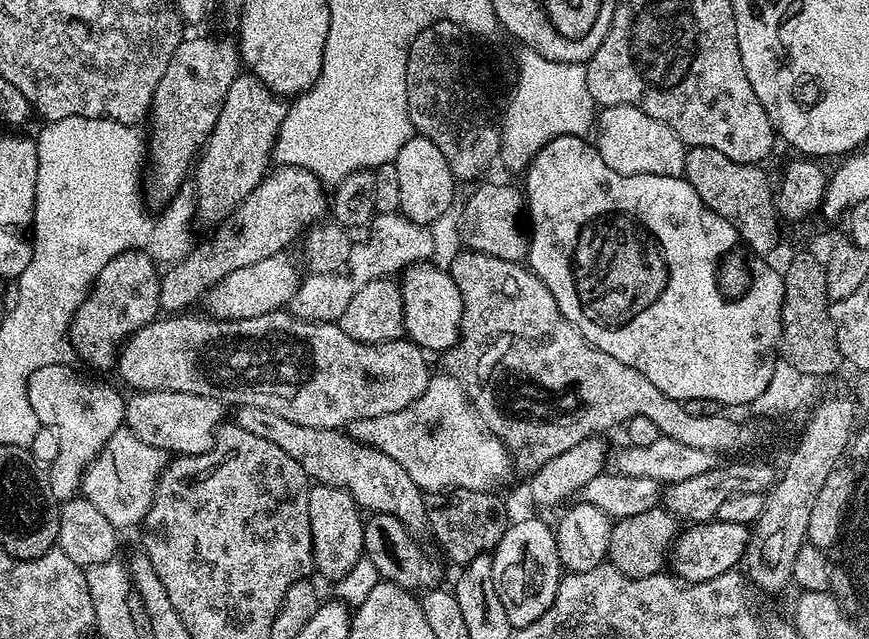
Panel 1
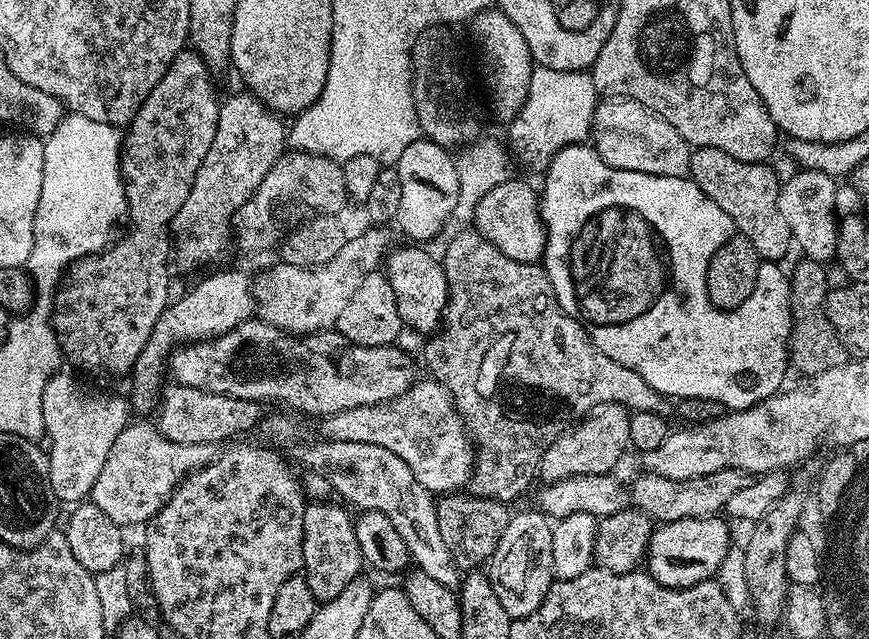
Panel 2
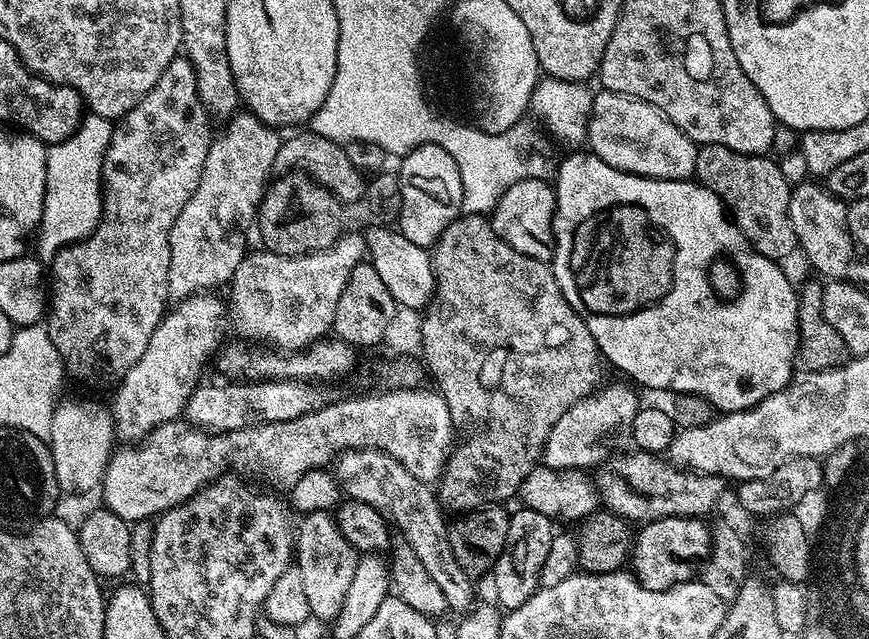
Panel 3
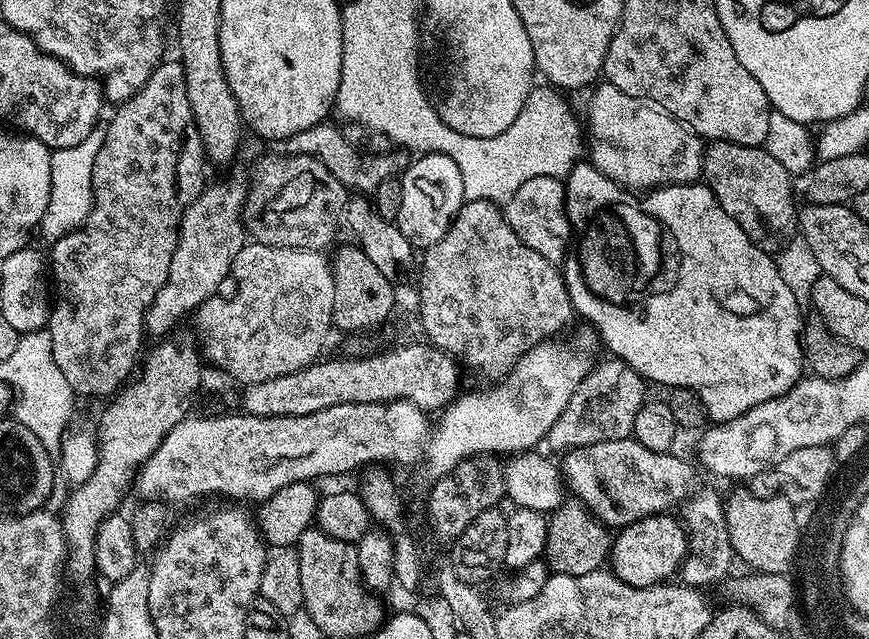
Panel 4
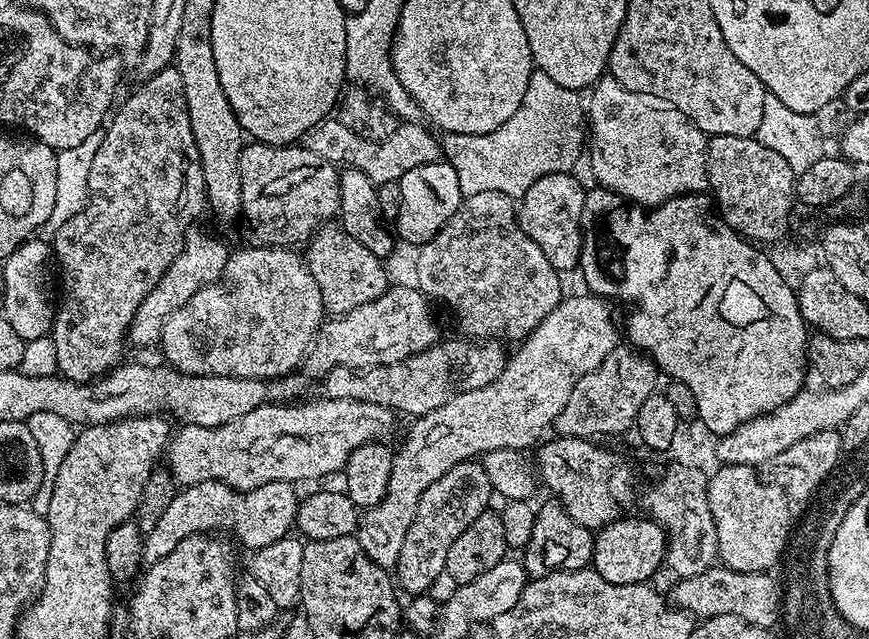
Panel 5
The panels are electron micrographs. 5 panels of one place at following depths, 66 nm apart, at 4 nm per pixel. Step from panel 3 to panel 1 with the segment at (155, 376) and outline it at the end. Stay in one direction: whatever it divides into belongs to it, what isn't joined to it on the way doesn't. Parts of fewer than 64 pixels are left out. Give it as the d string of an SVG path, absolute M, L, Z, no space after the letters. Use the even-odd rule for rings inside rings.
M288 254L262 258L262 262L234 270L234 274L228 274L223 282L216 284L206 297L207 313L217 320L241 320L281 311L291 305L294 294L300 289L301 279L302 273Z

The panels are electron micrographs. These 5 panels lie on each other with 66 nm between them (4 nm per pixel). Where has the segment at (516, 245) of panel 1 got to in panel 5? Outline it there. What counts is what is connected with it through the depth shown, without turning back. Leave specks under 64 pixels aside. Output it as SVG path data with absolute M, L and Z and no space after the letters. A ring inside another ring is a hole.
M571 171L546 173L525 190L523 196L518 200L518 219L522 230L531 240L538 242L538 246L542 246L542 254L546 254L550 266L554 266L556 271L561 274L567 274L571 268L573 271L580 262L580 242L582 239L580 219L582 218L586 188L585 185L580 185L574 176Z

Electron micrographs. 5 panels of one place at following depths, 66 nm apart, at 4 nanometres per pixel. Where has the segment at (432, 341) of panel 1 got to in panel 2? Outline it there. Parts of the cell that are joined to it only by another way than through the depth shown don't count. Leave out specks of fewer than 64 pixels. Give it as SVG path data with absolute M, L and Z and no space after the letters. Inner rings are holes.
M393 247L386 257L382 271L388 277L390 290L394 290L394 298L398 301L401 325L405 329L413 328L416 332L432 334L439 329L448 305L448 283L444 265L431 257L427 247L408 247L412 248Z

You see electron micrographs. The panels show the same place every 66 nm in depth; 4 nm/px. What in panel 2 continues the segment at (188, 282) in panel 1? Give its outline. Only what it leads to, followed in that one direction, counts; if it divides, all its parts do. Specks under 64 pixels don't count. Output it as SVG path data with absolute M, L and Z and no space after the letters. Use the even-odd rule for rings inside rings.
M285 150L278 162L270 166L266 178L262 178L262 186L258 186L258 190L232 219L235 247L240 247L244 252L264 252L272 247L275 249L282 231L280 232L279 222L272 217L272 208L286 203L287 200L297 200L298 203L313 208L316 211L313 213L316 214L340 214L350 204L343 167L325 156Z

